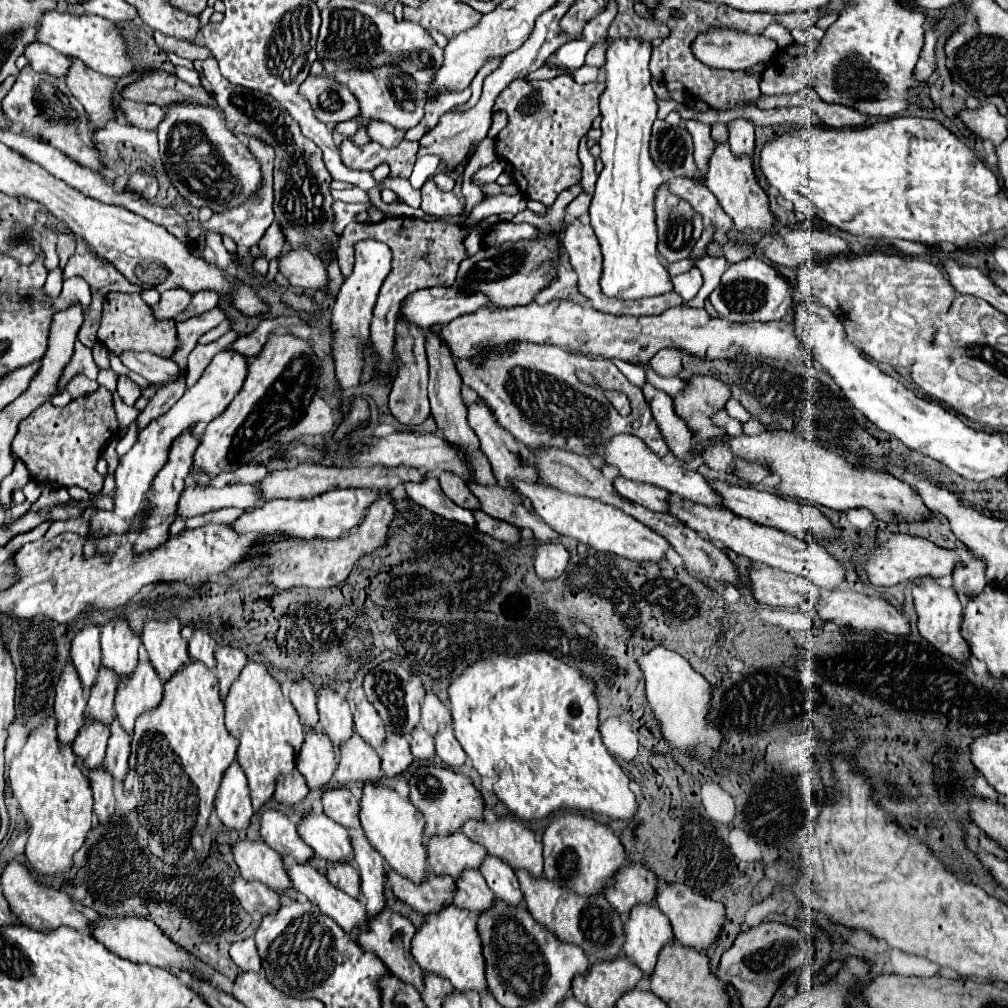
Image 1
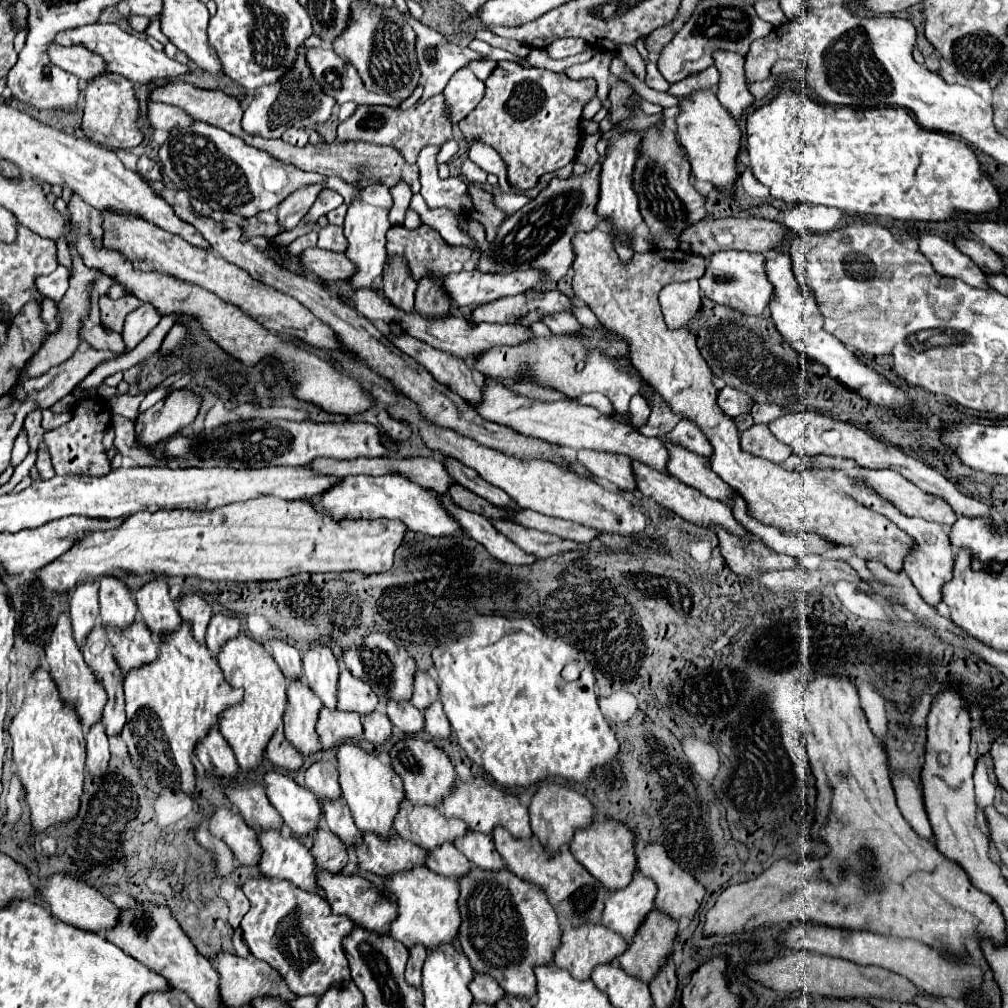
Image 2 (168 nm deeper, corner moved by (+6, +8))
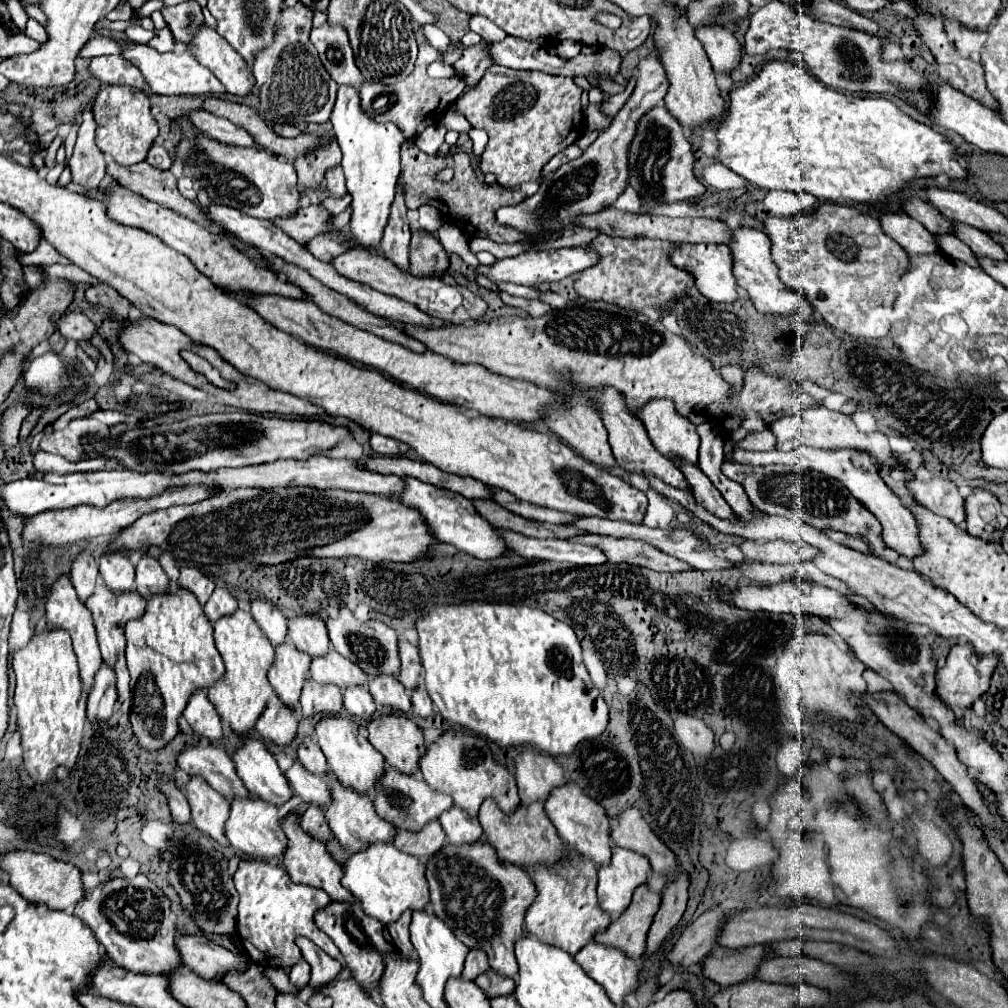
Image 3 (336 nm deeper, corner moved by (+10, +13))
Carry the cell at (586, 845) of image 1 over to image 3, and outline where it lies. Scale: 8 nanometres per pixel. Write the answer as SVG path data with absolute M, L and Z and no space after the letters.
M526 748L514 758L514 770L522 804L546 800L552 788L566 782L562 766L550 754L534 748Z

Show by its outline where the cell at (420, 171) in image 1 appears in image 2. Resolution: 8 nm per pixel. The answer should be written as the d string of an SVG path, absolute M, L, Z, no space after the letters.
M456 141L444 143L444 145L440 147L440 151L438 151L438 165L440 165L440 163L448 163L448 161L456 155L456 151L458 151L458 143L456 143Z

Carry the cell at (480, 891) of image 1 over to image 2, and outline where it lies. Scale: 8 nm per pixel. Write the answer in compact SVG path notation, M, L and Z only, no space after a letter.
M444 843L436 851L430 851L426 865L430 871L434 871L442 877L456 879L456 881L462 879L464 875L468 875L472 869L472 863L460 851L456 851L456 847L452 843Z

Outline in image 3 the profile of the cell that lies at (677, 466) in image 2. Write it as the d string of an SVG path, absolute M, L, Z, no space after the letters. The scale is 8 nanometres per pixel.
M654 398L636 410L636 416L642 420L652 444L662 454L668 454L670 460L688 458L688 462L698 464L700 436L696 426L676 412L672 400Z

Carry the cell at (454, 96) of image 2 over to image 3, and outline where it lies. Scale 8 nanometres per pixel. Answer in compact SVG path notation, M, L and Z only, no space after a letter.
M482 40L474 46L468 46L462 56L454 62L454 68L462 74L462 78L468 82L468 86L476 86L480 82L485 71L493 64L487 53L488 42Z

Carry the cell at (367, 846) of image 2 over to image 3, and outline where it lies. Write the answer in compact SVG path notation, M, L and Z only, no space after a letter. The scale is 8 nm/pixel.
M326 772L324 776L328 788L330 788L330 796L332 796L332 802L330 806L324 810L326 814L326 822L330 826L330 830L336 834L336 838L340 840L342 848L348 852L348 850L362 850L364 846L372 844L372 842L392 842L394 836L396 836L396 828L388 822L384 822L374 806L372 806L372 798L368 794L358 794L356 790L352 790L350 786L344 786L334 772Z

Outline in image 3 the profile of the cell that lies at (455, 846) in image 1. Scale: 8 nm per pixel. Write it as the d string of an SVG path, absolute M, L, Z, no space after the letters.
M386 764L382 778L374 786L372 800L374 800L376 814L380 818L384 818L386 822L394 824L396 828L420 830L420 826L424 826L424 822L430 822L432 818L438 818L438 814L442 814L444 810L448 810L454 804L448 794L442 794L442 792L430 788L422 778L416 778L416 776L418 774L396 772L392 766Z

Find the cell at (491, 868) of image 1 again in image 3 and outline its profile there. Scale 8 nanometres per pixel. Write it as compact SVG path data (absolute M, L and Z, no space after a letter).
M452 806L450 810L442 812L438 816L438 822L442 824L448 842L452 844L468 844L474 842L478 838L482 838L482 830L480 830L480 822L476 816L468 816L462 808Z

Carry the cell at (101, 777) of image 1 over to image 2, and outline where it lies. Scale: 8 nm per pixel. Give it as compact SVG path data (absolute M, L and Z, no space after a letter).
M96 723L86 733L86 769L92 777L102 777L108 771L108 737L104 735L104 725Z

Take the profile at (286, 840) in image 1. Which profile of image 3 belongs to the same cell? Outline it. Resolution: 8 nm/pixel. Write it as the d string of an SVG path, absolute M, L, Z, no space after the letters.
M192 744L180 750L176 758L178 768L186 774L200 774L216 792L228 798L228 794L250 794L244 790L240 778L236 778L230 756L214 744Z

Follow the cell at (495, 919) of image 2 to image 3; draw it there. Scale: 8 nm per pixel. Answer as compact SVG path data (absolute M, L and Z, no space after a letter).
M476 840L470 844L444 844L436 854L426 860L426 882L430 888L430 906L438 918L442 918L450 930L460 938L468 948L484 948L488 952L490 968L508 974L508 978L516 978L516 956L512 950L512 942L524 934L524 910L528 902L534 898L532 878L520 866L502 862L496 856L496 850L486 840Z

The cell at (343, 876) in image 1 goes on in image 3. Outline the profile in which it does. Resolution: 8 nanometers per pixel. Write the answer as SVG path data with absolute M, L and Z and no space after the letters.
M308 804L306 812L300 818L300 826L320 842L332 836L332 832L328 830L328 822L324 822L324 810L320 810L318 804Z

